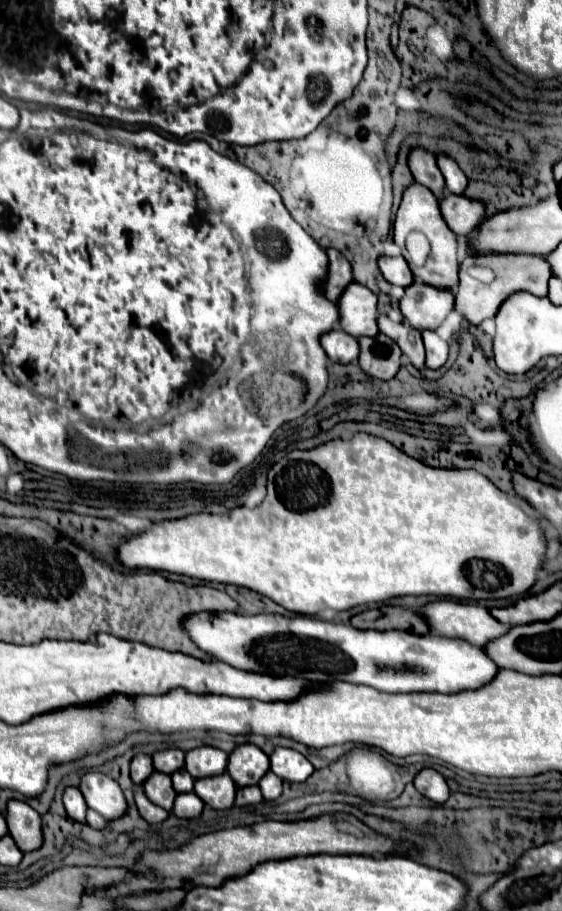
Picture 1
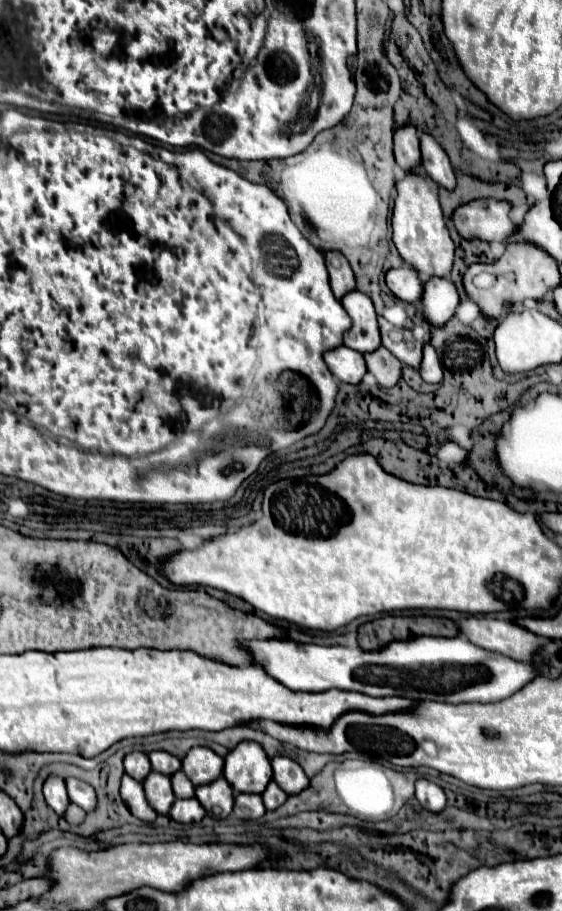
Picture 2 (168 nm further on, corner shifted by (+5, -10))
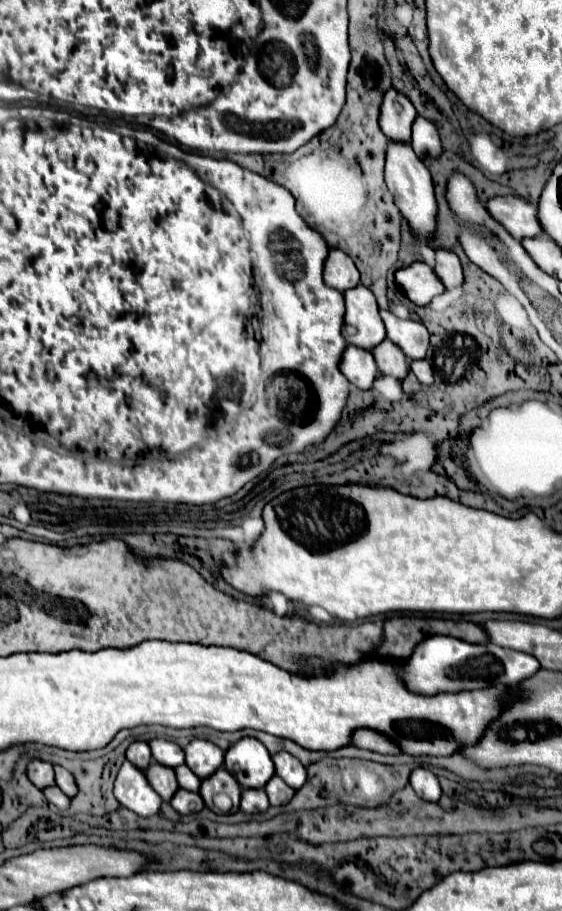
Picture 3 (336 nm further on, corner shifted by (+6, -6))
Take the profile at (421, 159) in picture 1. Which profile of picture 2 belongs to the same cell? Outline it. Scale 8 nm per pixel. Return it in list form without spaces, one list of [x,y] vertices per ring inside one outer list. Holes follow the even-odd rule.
[[[415,126],[395,128],[395,132],[393,132],[393,154],[395,154],[395,162],[405,172],[421,168],[419,134],[417,134]]]

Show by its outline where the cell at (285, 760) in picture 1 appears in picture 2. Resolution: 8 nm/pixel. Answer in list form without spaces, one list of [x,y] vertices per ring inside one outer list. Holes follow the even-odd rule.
[[[277,756],[271,760],[271,766],[273,766],[273,780],[287,794],[299,794],[301,790],[305,790],[309,786],[309,778],[301,770],[301,766],[297,766],[295,760],[291,760],[287,756]]]

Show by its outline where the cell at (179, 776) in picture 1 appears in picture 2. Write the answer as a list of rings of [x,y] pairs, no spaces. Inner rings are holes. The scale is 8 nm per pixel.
[[[181,770],[171,776],[171,784],[173,784],[173,792],[177,798],[193,798],[195,796],[195,786]]]

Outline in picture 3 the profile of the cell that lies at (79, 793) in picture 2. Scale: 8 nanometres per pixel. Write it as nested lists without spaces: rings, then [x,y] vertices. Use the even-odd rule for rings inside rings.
[[[54,766],[54,770],[56,770],[56,786],[58,786],[64,794],[68,794],[70,798],[76,796],[76,794],[78,794],[78,786],[76,786],[74,776],[72,776],[66,768],[62,768],[62,766]]]

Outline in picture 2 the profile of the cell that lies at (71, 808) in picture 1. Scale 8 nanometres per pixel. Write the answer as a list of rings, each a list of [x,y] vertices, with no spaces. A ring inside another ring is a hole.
[[[49,776],[43,784],[43,794],[45,794],[45,800],[47,804],[59,814],[63,816],[65,808],[69,806],[69,796],[67,796],[67,790],[65,790],[65,780],[59,778],[59,776]]]

